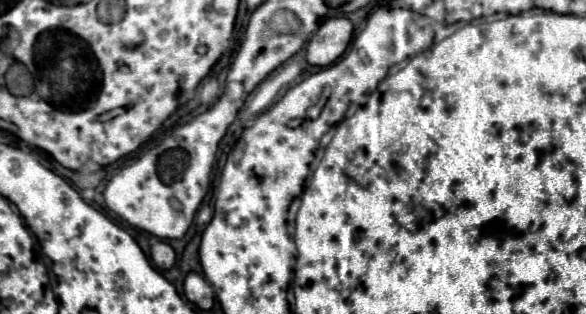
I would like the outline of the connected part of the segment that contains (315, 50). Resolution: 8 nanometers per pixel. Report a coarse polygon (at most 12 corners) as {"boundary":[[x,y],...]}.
{"boundary":[[326,18],[306,48],[312,66],[330,66],[350,44],[354,26]]}

